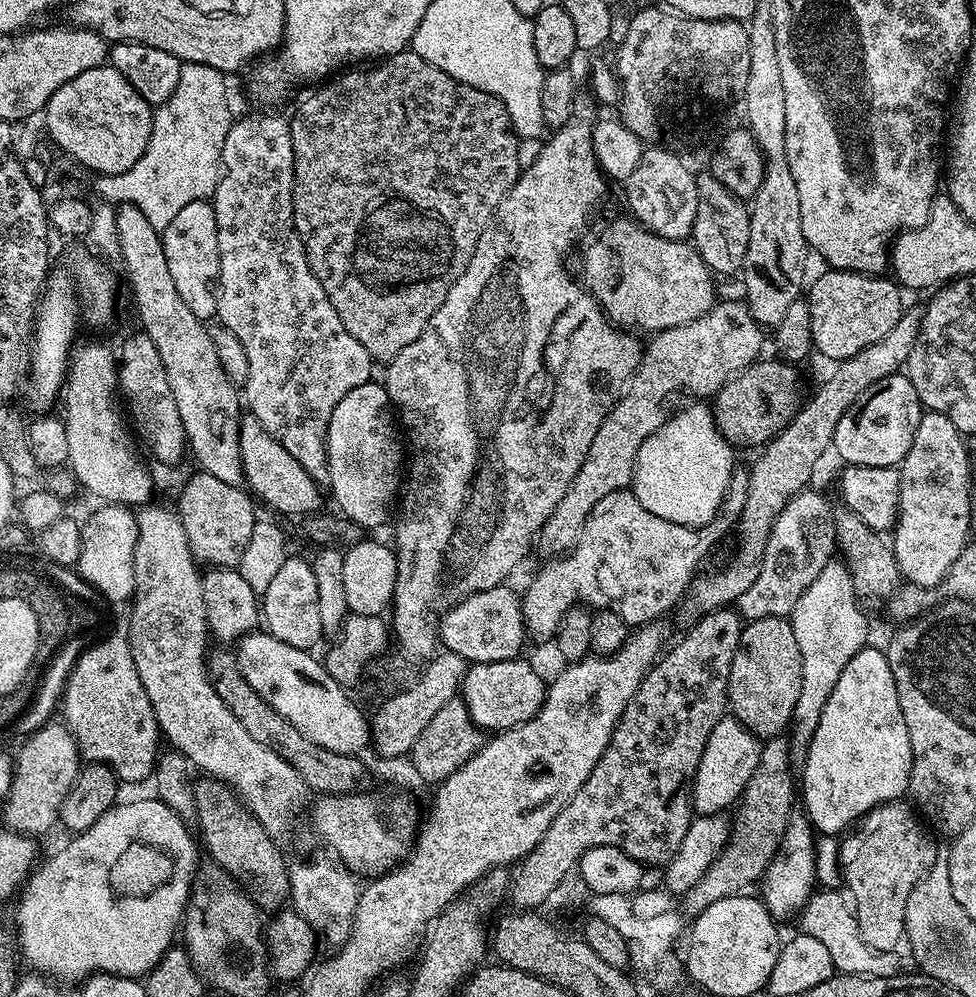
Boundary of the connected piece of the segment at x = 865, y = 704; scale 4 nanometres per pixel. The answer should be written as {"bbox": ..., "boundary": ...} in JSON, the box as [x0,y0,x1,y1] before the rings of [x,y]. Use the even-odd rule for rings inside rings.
{"bbox":[802,647,912,834],"boundary":[[[864,647],[858,654],[854,654],[854,658],[850,658],[850,662],[846,662],[846,670],[842,670],[842,674],[838,678],[838,686],[834,686],[834,690],[822,710],[822,718],[818,722],[818,728],[814,730],[814,734],[812,735],[808,754],[802,760],[802,764],[804,764],[805,808],[803,811],[806,813],[811,827],[820,834],[843,833],[845,829],[855,824],[861,816],[867,814],[872,808],[888,804],[892,801],[899,801],[902,797],[900,795],[905,795],[908,792],[908,779],[910,778],[910,770],[912,769],[910,734],[906,734],[906,718],[902,718],[902,706],[898,706],[898,690],[894,686],[894,674],[890,674],[887,655],[881,649],[879,652],[878,649],[872,647]]]}

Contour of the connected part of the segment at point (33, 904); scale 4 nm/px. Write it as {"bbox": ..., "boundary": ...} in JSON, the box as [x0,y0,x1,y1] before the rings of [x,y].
{"bbox":[14,798,198,981],"boundary":[[[159,798],[151,799],[114,803],[92,826],[73,835],[65,848],[58,849],[24,881],[18,892],[14,940],[19,955],[21,952],[32,967],[29,969],[60,980],[79,981],[93,972],[140,978],[151,972],[168,951],[190,898],[198,844],[194,836],[192,841],[184,825],[187,823],[177,812]]]}

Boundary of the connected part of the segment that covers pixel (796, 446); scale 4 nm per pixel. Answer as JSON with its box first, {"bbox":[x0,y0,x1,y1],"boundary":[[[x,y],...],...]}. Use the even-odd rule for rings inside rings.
{"bbox":[678,306,921,626],"boundary":[[[916,306],[904,310],[897,325],[883,340],[866,346],[853,357],[839,361],[833,367],[836,369],[821,382],[820,389],[809,400],[807,397],[797,408],[792,421],[759,449],[760,457],[748,468],[746,504],[742,506],[738,531],[734,536],[736,553],[725,562],[724,568],[718,569],[717,572],[708,572],[705,576],[697,575],[692,580],[678,604],[680,620],[684,626],[695,624],[716,608],[735,605],[737,598],[746,594],[750,586],[754,586],[754,578],[758,578],[768,535],[778,514],[792,496],[805,491],[807,484],[804,483],[811,478],[820,455],[832,448],[832,435],[838,426],[838,418],[842,418],[842,414],[850,410],[854,398],[858,398],[862,390],[874,386],[874,382],[897,375],[907,365],[914,338],[918,336],[920,329],[921,315],[921,309]]]}

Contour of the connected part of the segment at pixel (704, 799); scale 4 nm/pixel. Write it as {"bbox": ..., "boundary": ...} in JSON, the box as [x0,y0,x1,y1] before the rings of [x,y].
{"bbox":[690,714,761,816],"boundary":[[[725,714],[721,720],[714,722],[690,785],[693,809],[701,816],[713,816],[726,810],[724,808],[730,804],[735,805],[744,793],[750,774],[754,774],[754,766],[758,766],[761,747],[756,735],[742,726],[735,716]]]}

